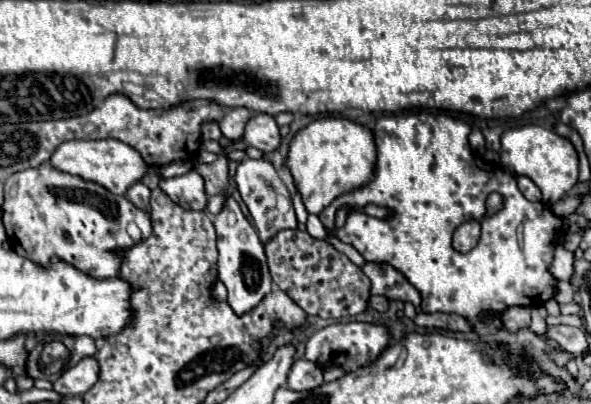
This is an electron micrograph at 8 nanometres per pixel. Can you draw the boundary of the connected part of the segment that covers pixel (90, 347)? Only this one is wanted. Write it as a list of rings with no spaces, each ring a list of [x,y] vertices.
[[[63,336],[63,344],[67,346],[67,350],[71,354],[69,366],[75,366],[79,360],[91,358],[97,354],[95,340],[91,340],[89,336]]]

